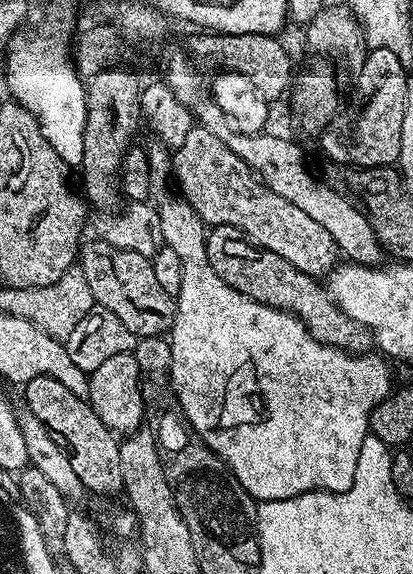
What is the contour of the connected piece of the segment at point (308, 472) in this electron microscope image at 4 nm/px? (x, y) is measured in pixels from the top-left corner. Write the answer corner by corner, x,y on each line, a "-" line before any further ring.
173,192
159,202
161,211
161,223
163,224
163,236
165,245
170,246
175,256
181,258
181,291
175,295
177,304
177,319
173,322
173,329
168,335
169,347
171,348
171,372
170,380
173,390
177,394
178,407
185,414
185,421
192,426
193,431
217,453
227,464
227,468
243,484
243,488
258,503
262,502
286,502
300,494
309,494
313,490
326,490
332,494
342,494
351,488
351,484
357,478
357,465
359,464
359,448
365,445
366,438
370,437
369,417
373,409
384,398
389,397
394,389
393,374
389,371
390,363
377,352
350,352
339,346
324,346
306,328
305,323
293,314
285,310
276,310
267,304
259,304
231,288
211,268
211,264
205,255
205,239
207,227
204,220
191,208
187,199
182,198
180,193

